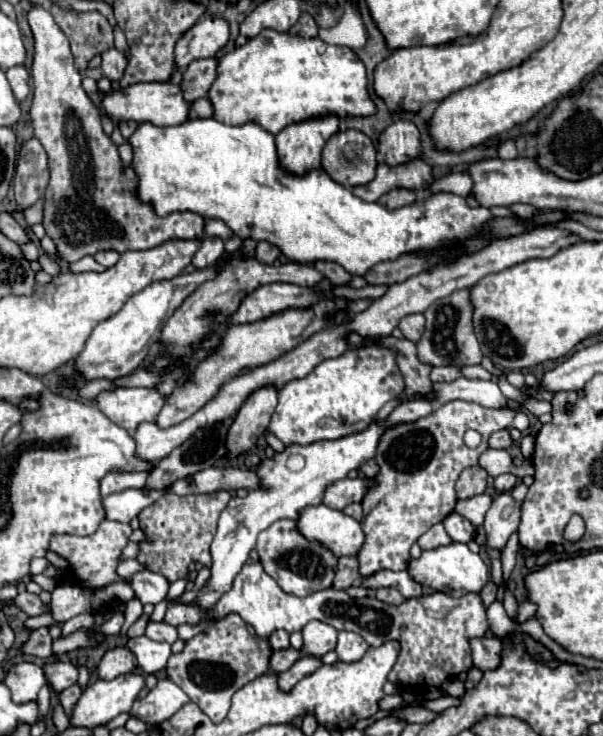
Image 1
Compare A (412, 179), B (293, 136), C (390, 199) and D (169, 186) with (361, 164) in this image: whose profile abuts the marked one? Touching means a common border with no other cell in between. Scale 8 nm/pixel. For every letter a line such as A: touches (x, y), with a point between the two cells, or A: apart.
A: touches (370, 180)
B: touches (324, 146)
C: apart
D: touches (334, 179)

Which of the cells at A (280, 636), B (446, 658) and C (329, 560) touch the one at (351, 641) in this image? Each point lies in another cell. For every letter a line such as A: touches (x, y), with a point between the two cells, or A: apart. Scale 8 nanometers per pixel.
A: apart
B: touches (356, 633)
C: apart

